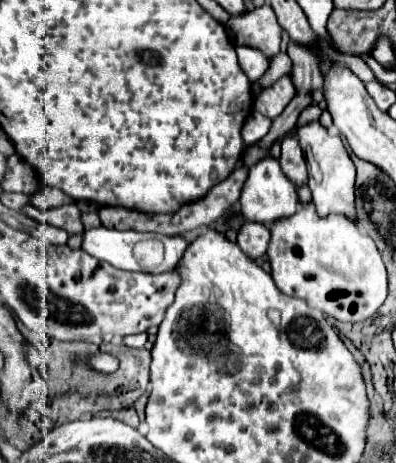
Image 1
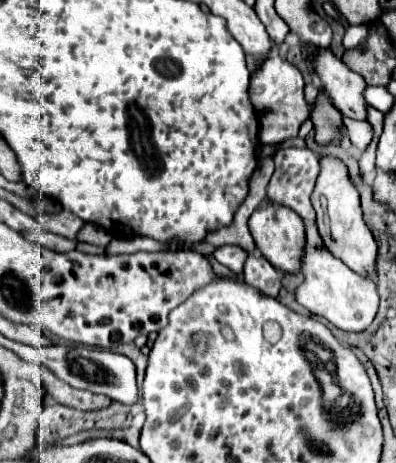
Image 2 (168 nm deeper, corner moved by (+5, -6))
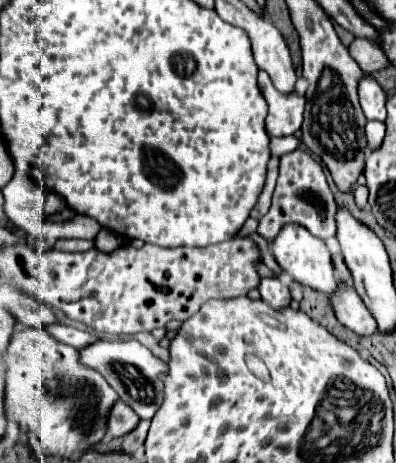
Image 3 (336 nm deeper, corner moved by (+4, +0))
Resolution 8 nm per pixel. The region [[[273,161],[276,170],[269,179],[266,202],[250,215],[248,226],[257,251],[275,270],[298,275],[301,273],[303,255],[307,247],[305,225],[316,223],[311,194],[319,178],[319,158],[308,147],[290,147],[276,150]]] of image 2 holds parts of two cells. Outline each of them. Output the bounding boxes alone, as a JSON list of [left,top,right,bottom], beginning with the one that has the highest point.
[[266,147,320,225],[248,202,307,274]]

